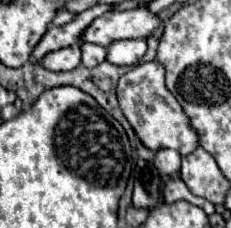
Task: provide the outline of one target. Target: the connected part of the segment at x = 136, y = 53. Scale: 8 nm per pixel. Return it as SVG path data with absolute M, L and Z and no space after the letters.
M117 40L107 48L107 60L115 66L133 66L147 52L145 40Z

